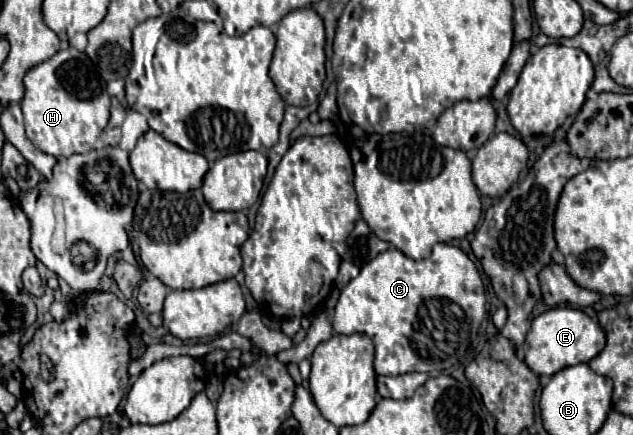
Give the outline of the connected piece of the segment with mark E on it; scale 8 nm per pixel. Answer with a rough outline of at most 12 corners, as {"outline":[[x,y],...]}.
{"outline":[[556,307],[532,321],[524,361],[536,375],[588,363],[604,331]]}

